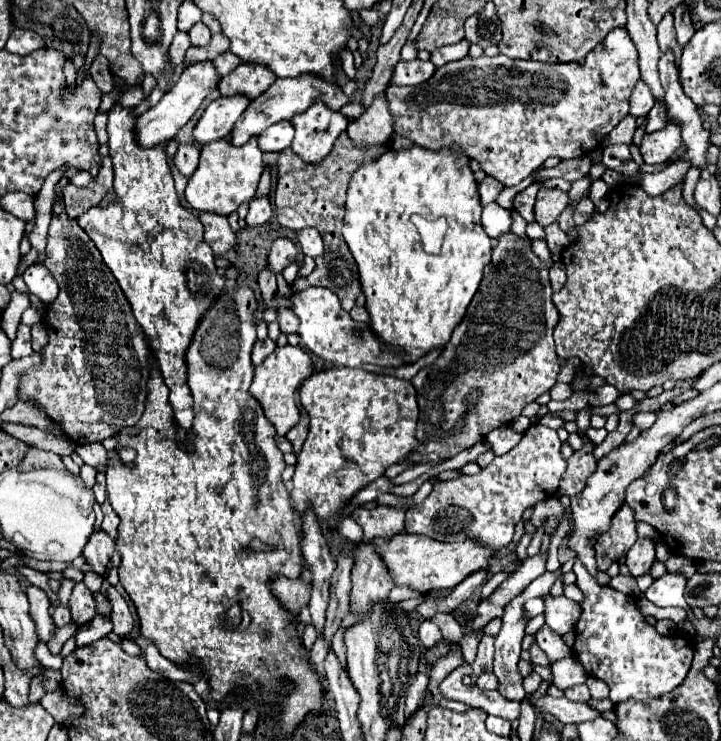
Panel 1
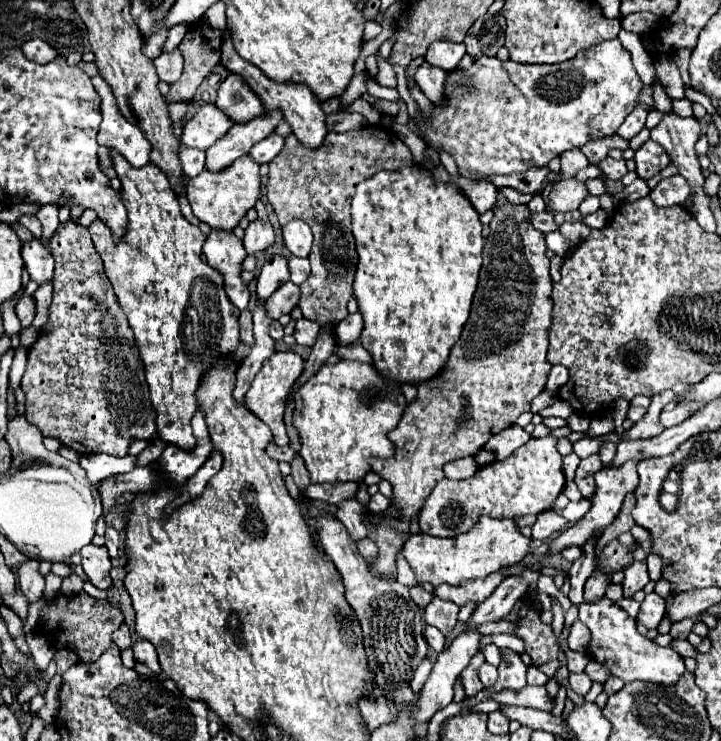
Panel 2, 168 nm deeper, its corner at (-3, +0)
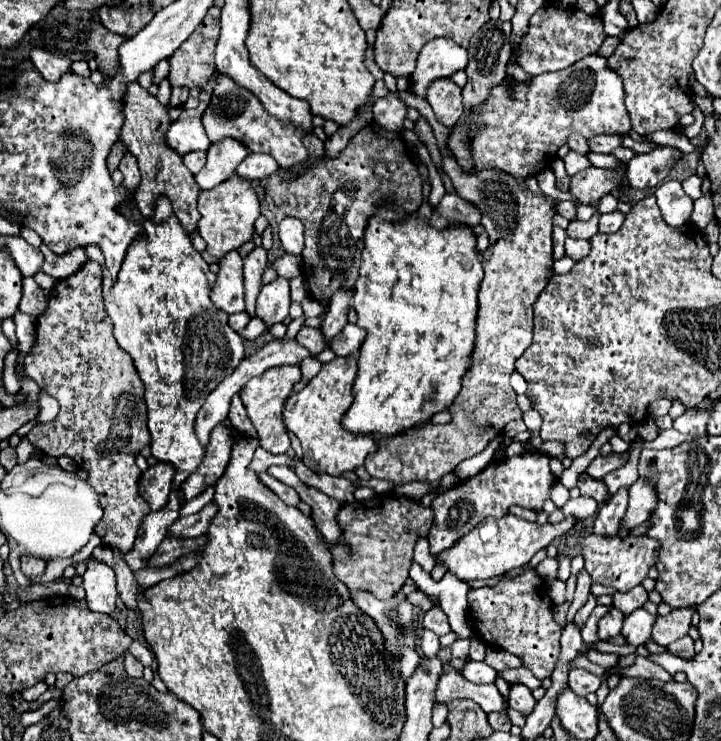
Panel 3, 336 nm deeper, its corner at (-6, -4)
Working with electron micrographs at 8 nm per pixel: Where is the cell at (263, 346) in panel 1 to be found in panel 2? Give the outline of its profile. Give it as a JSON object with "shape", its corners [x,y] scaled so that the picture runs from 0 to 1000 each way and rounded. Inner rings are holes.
{"shape":[[[338,418],[333,424],[333,462],[344,470],[352,467],[352,451],[350,451],[350,424]]]}

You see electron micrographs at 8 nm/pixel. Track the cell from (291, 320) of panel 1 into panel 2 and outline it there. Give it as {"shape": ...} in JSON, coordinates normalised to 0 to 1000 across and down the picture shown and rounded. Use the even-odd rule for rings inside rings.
{"shape":[[[416,429],[411,432],[411,443],[408,443],[408,456],[413,464],[419,467],[433,467],[438,462],[438,451],[441,451],[444,440],[438,435],[430,435],[427,429]]]}

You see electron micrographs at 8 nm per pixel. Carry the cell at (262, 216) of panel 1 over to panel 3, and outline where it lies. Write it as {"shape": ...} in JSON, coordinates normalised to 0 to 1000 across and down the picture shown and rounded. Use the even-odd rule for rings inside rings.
{"shape":[[[359,332],[340,348],[340,421],[348,429],[354,426],[354,405],[365,386],[362,372],[368,362],[370,362],[370,337]]]}

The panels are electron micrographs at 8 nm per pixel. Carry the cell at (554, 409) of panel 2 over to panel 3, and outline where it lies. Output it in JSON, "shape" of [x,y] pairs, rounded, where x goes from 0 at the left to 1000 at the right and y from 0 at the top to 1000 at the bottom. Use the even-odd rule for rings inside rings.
{"shape":[[[731,553],[731,556],[725,556],[725,570],[728,570],[728,575],[736,580],[736,583],[745,583],[748,578],[750,578],[750,561],[748,561],[748,556],[742,556],[742,553]]]}

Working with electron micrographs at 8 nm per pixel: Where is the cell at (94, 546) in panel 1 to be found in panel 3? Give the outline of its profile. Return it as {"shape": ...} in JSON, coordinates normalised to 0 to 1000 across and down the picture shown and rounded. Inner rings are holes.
{"shape":[[[123,756],[123,767],[115,775],[115,794],[118,794],[118,812],[129,826],[154,829],[162,812],[162,794],[160,794],[160,772],[135,756]]]}

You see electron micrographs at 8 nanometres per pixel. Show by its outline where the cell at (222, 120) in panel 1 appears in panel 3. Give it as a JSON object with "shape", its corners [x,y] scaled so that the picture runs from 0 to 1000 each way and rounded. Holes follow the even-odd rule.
{"shape":[[[276,159],[243,162],[237,167],[237,173],[232,173],[232,178],[229,178],[229,194],[251,211],[257,211],[259,205],[268,205],[268,202],[287,202],[293,197]]]}

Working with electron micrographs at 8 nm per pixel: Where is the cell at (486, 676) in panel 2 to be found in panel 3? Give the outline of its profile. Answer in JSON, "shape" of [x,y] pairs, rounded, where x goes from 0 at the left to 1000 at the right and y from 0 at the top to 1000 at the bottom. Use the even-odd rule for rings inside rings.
{"shape":[[[650,891],[639,901],[639,907],[656,923],[681,923],[681,920],[687,920],[687,904],[681,899],[675,899],[673,893],[656,893],[656,891]]]}

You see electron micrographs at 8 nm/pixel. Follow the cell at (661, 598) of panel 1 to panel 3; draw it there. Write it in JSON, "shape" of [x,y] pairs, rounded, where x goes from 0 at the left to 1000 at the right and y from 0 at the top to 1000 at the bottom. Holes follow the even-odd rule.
{"shape":[[[886,821],[875,831],[867,834],[861,856],[867,858],[870,869],[886,872],[886,869],[892,869],[895,864],[903,861],[903,845],[906,845],[906,839],[908,839],[908,831],[903,831],[897,823]]]}

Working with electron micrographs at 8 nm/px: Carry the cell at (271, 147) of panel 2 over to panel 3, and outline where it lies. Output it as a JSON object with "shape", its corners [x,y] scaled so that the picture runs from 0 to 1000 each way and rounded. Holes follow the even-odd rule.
{"shape":[[[345,208],[331,224],[329,232],[334,240],[340,243],[368,243],[373,240],[379,232],[384,232],[387,224],[381,221],[381,216],[373,208]]]}

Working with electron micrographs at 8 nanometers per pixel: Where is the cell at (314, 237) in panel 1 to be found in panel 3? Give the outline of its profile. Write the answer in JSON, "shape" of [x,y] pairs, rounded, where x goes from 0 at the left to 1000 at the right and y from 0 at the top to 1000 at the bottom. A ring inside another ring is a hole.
{"shape":[[[393,294],[387,300],[387,321],[395,340],[415,345],[420,337],[420,302],[412,294]]]}

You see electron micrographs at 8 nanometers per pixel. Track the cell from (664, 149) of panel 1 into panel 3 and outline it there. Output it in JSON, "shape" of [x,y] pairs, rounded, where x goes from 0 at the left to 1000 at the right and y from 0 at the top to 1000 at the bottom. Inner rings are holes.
{"shape":[[[914,197],[900,208],[883,208],[870,221],[870,243],[875,254],[911,254],[936,224],[942,202],[928,197]]]}

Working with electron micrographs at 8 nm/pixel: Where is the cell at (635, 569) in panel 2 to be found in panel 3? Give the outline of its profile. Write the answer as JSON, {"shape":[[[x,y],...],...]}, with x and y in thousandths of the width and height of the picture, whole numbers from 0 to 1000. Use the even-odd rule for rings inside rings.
{"shape":[[[881,791],[872,799],[853,799],[850,802],[850,818],[859,821],[867,831],[872,831],[878,823],[889,821],[897,812],[897,799],[892,791]]]}

